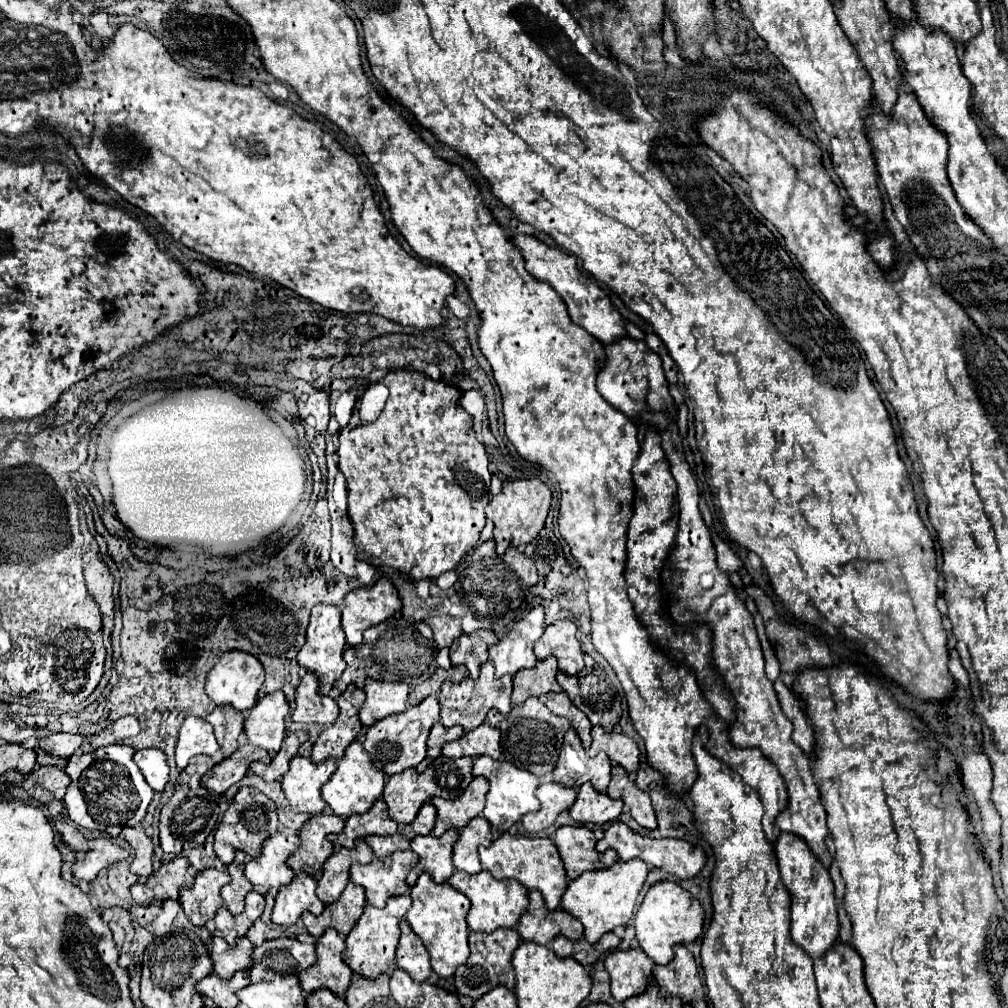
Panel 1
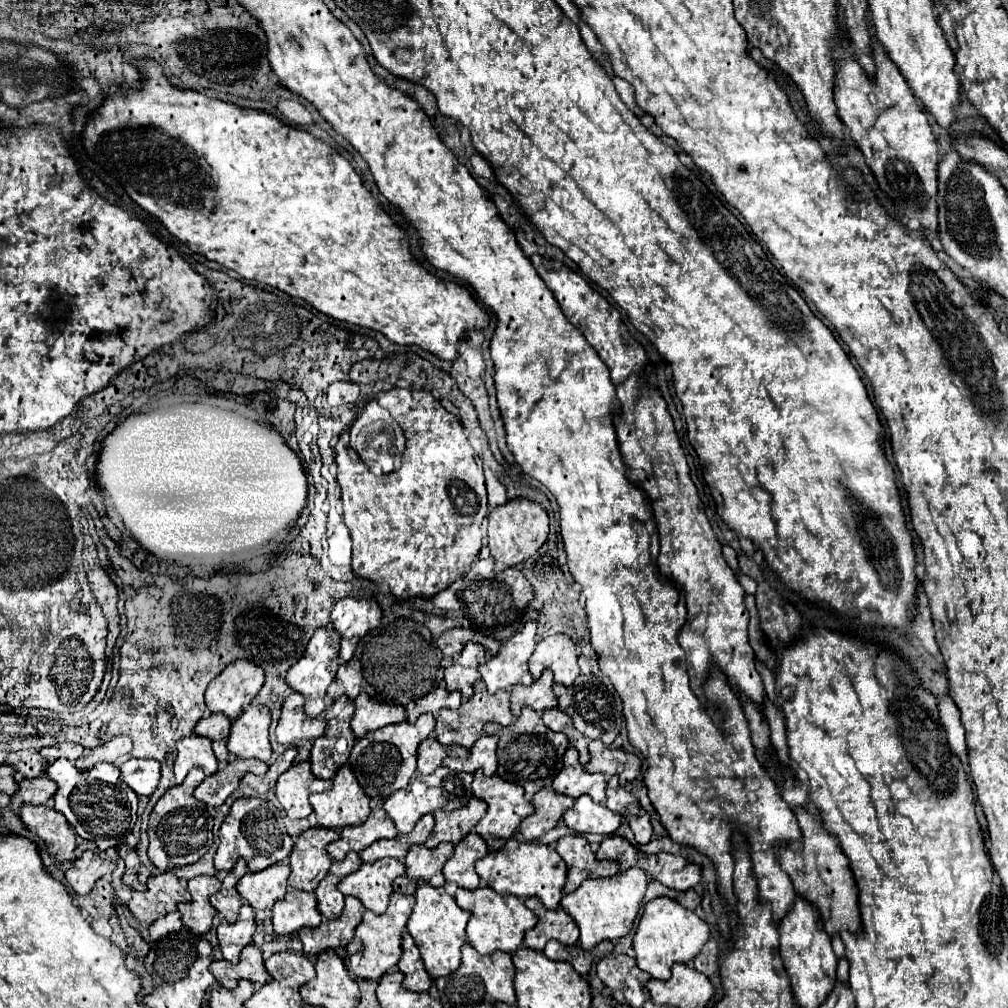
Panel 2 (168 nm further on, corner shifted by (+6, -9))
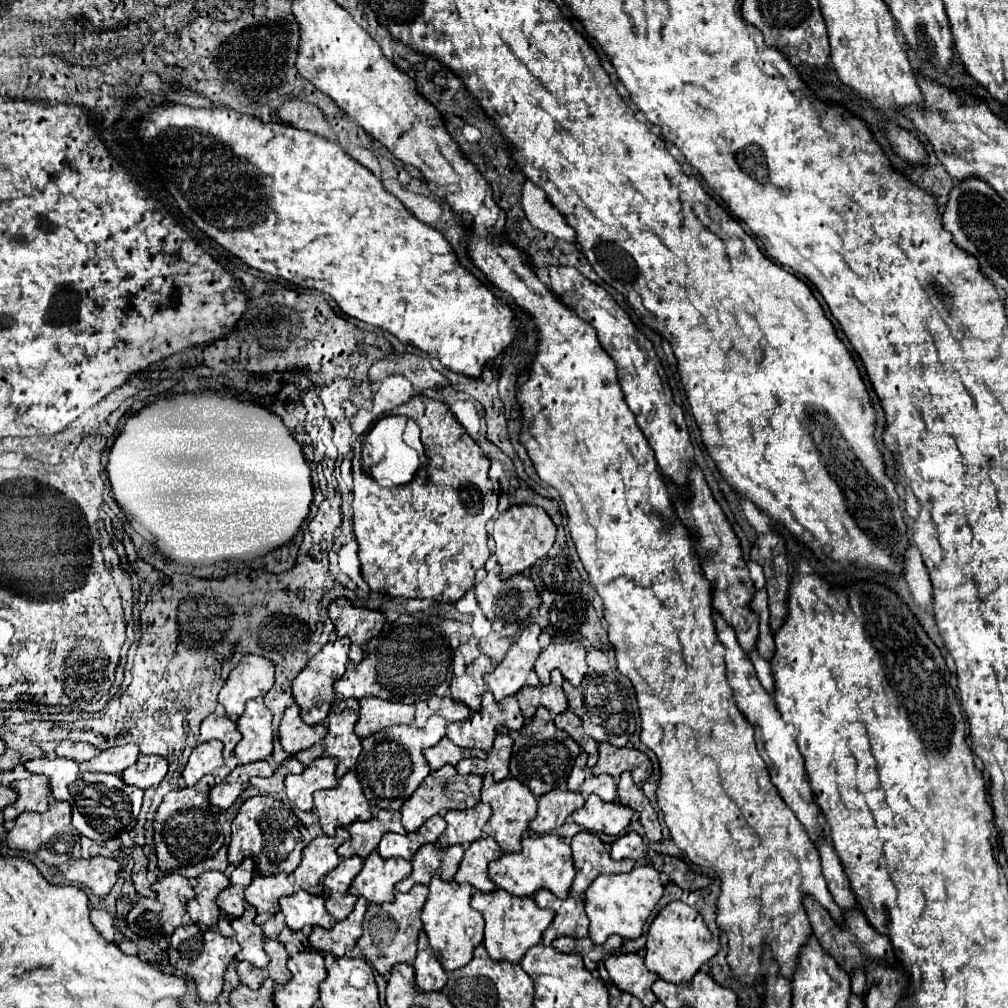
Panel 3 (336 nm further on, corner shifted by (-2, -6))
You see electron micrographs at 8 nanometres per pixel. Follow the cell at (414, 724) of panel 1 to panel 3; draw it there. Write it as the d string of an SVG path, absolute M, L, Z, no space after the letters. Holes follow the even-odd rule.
M430 716L426 726L390 726L378 734L362 740L362 754L358 756L356 774L364 788L364 794L372 806L400 810L402 802L418 788L418 784L430 774L430 766L422 754L424 748L434 746L444 738L446 720L442 716Z

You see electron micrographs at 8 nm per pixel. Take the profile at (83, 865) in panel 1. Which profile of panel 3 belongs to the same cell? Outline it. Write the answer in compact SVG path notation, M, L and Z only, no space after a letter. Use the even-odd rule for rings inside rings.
M92 856L88 860L72 860L64 872L66 880L88 888L94 896L106 896L118 880L120 862L106 856Z

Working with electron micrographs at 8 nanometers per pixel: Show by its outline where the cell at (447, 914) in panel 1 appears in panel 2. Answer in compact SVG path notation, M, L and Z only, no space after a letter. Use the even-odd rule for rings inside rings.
M418 881L416 889L416 905L408 919L408 933L414 937L424 967L432 979L444 977L458 969L460 965L460 949L466 943L466 921L470 919L470 911L464 911L456 905L456 899L444 891L444 887L436 889L428 881Z

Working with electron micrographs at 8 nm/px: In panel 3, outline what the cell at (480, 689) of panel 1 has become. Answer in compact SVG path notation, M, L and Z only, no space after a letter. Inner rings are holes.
M486 692L482 698L482 708L478 712L472 712L468 720L448 724L446 736L460 748L490 750L500 726L518 730L522 724L524 718L514 696L494 700L494 696Z

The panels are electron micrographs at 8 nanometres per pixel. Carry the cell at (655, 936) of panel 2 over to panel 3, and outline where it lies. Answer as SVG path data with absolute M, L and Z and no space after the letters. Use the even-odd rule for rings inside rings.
M670 902L658 912L654 922L650 924L644 962L662 980L672 984L682 984L692 974L696 974L700 966L706 964L718 950L720 950L720 942L708 930L702 916L684 902Z

